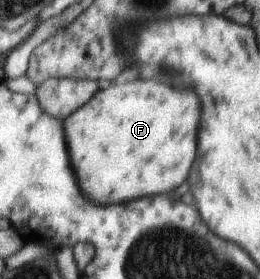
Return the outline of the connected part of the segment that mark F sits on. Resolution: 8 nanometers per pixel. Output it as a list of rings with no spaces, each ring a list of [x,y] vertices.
[[[155,80],[151,94],[159,98],[135,98],[135,82],[113,84],[96,94],[88,105],[67,120],[69,146],[73,162],[79,170],[83,190],[95,202],[127,202],[141,196],[173,192],[189,180],[199,154],[199,132],[203,118],[203,102],[195,90],[175,90],[161,80]]]

